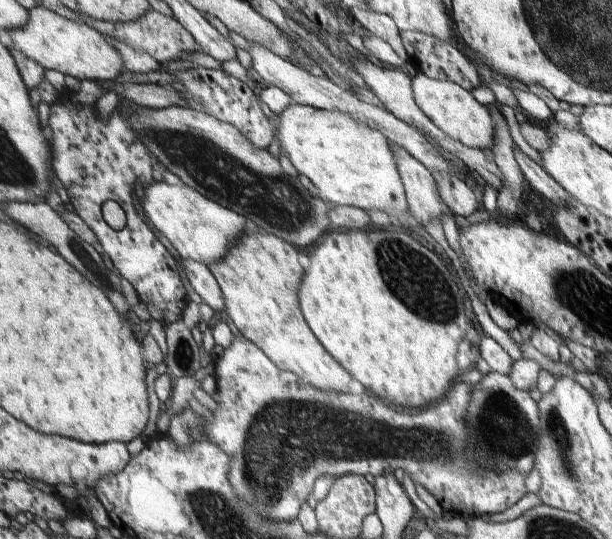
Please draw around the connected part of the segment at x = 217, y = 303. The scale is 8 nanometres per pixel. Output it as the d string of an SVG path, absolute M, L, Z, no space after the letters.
M181 259L183 265L183 273L189 281L189 285L193 287L193 291L203 299L203 303L207 303L215 313L223 313L225 309L225 301L221 295L221 289L215 281L215 277L211 275L209 267L191 259Z

